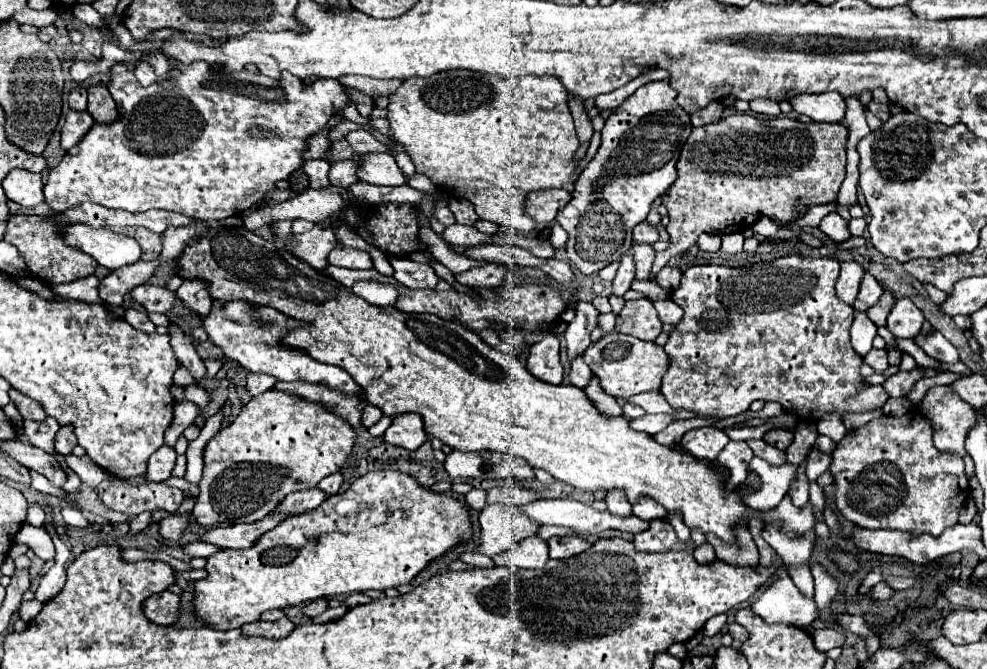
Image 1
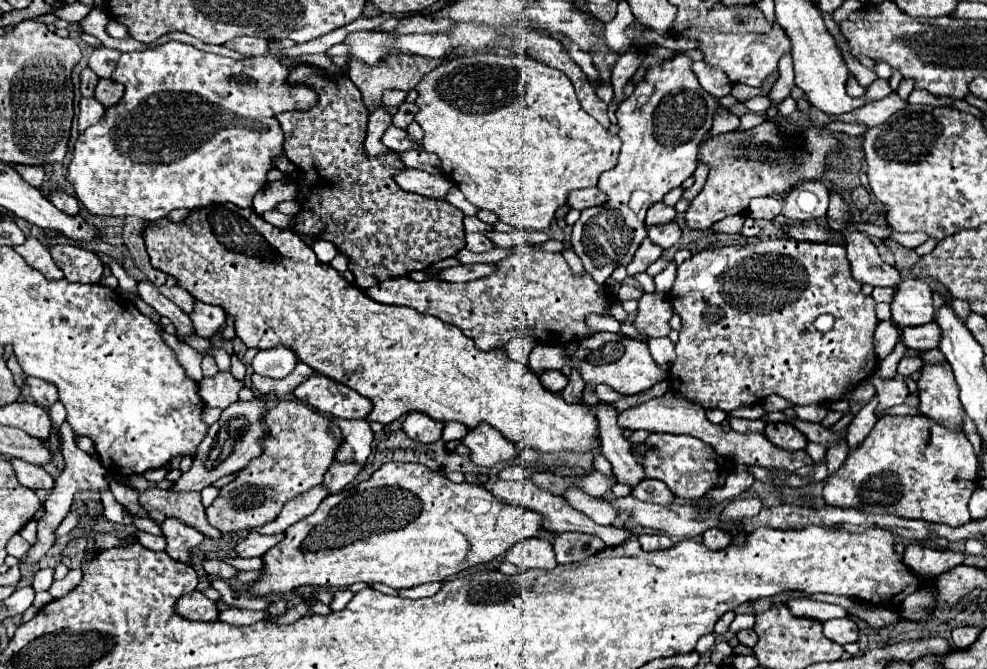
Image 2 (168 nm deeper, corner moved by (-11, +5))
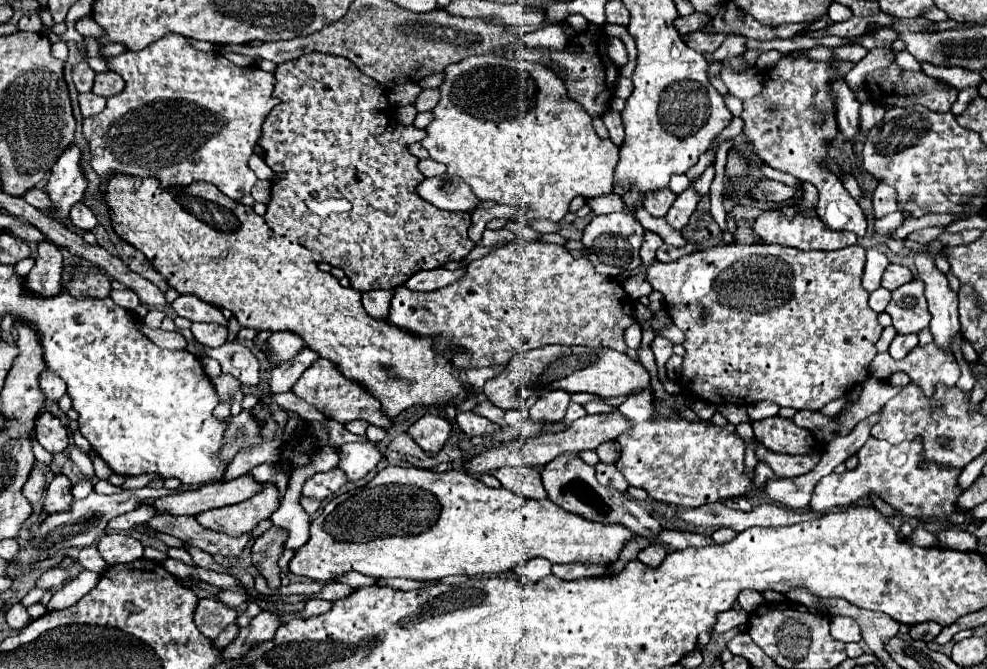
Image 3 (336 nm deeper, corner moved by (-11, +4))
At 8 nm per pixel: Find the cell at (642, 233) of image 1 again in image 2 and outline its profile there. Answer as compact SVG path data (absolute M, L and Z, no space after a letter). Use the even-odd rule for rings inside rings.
M659 201L659 203L655 203L655 205L649 207L645 225L653 227L653 225L661 225L663 221L673 221L673 219L675 219L675 207L665 205L663 201Z

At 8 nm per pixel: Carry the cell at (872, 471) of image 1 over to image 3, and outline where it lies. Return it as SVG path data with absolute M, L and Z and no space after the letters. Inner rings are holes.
M869 438L865 446L857 452L859 464L853 470L845 470L843 474L829 474L819 480L815 486L813 498L809 506L813 510L827 510L835 506L855 506L861 498L869 494L877 494L883 502L893 506L903 516L923 516L923 518L945 518L951 526L961 526L967 521L965 511L959 511L957 500L965 492L959 486L959 472L963 468L941 466L937 462L929 462L923 456L921 438L889 444L879 438Z

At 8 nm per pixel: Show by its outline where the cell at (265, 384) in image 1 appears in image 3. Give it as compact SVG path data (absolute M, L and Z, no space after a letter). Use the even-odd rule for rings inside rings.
M273 332L271 338L267 340L267 350L265 350L265 360L271 364L271 368L277 368L281 362L289 362L305 342L291 332Z

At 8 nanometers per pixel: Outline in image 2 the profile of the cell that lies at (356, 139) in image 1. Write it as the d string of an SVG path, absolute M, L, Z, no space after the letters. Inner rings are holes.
M391 125L391 127L385 131L385 135L383 135L383 145L385 145L387 149L391 149L391 151L397 151L397 153L401 153L401 151L411 151L411 149L419 149L419 145L415 145L415 143L409 139L407 131L405 131L405 129L397 129L395 125Z

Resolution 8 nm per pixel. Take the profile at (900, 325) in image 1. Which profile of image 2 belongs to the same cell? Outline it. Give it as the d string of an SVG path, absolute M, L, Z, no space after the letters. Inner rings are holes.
M905 279L897 285L891 315L899 327L917 327L933 321L931 289L921 279Z

